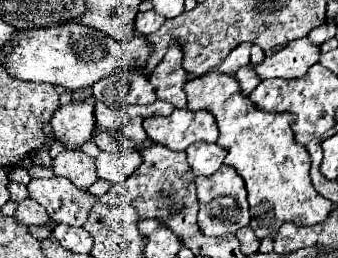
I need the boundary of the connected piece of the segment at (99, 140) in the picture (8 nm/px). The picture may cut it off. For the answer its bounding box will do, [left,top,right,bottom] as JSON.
[93,131,121,153]

